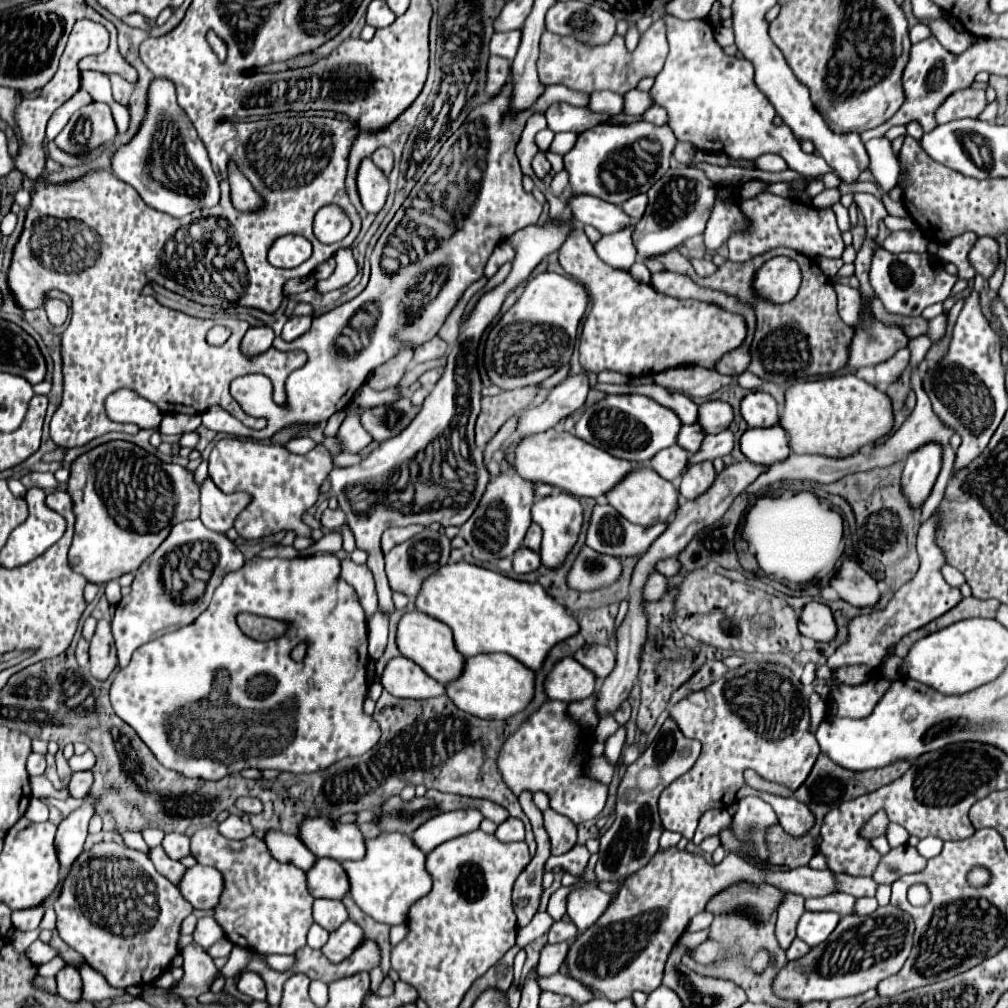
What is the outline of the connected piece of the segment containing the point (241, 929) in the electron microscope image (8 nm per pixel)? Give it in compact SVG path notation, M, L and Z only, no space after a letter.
M205 827L199 829L191 837L191 855L199 864L205 864L219 869L225 875L225 891L221 895L221 903L215 907L215 919L223 927L227 939L233 945L249 947L249 941L265 941L263 953L283 953L291 955L297 953L307 945L307 931L315 923L311 915L313 895L307 891L307 879L301 869L295 865L279 863L267 849L265 841L257 839L255 835L243 839L243 841L231 841L225 839L217 829Z

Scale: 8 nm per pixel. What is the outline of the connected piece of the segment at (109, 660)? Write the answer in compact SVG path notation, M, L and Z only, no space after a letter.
M99 621L97 623L97 631L91 639L91 647L89 647L89 655L91 655L91 675L95 679L105 681L113 669L117 667L117 653L115 653L115 639L111 633L111 623L109 621Z

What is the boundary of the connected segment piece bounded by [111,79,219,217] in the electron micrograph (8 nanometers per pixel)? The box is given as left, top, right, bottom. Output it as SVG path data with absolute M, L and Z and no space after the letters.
M155 79L151 83L149 109L147 109L147 117L141 125L141 131L137 133L137 137L131 143L117 149L117 153L111 159L111 171L121 181L133 185L147 205L151 205L153 209L159 209L163 213L169 213L171 217L185 217L197 209L213 207L219 203L219 179L211 167L205 145L201 143L197 131L193 129L187 113L177 105L175 87L167 79Z

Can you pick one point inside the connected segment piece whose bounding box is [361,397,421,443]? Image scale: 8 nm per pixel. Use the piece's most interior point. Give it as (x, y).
(383, 422)

